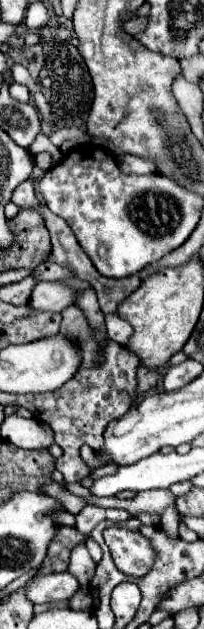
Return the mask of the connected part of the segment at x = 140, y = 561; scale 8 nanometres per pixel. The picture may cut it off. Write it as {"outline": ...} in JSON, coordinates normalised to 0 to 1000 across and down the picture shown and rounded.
{"outline":[[[534,836],[505,846],[564,900],[632,916],[711,916],[740,903],[760,878],[691,846],[642,846],[593,836]]]}

